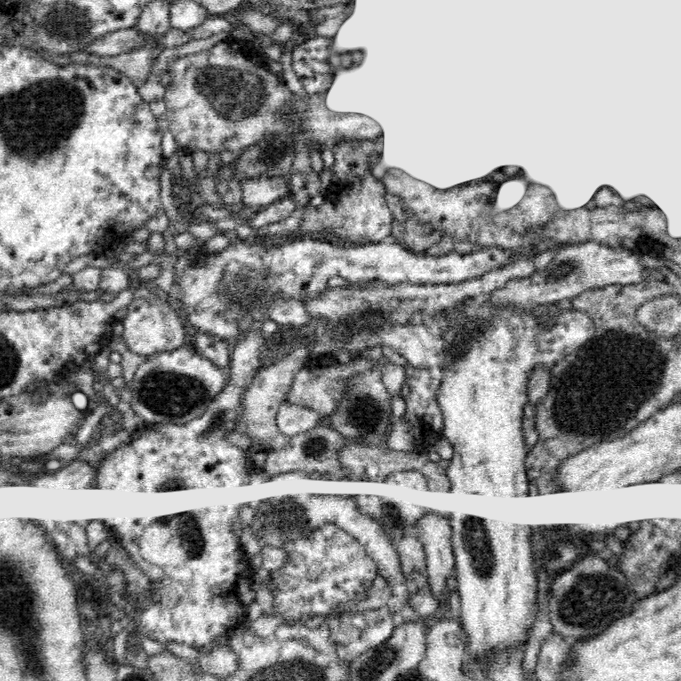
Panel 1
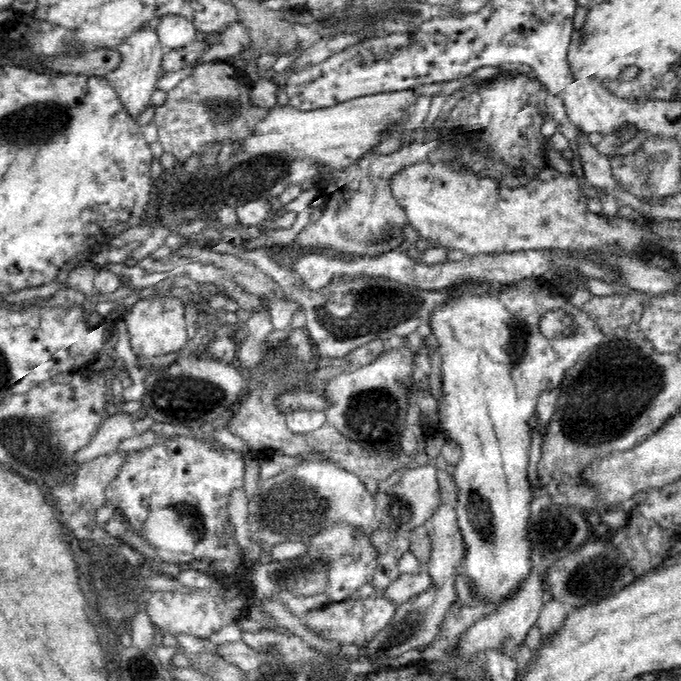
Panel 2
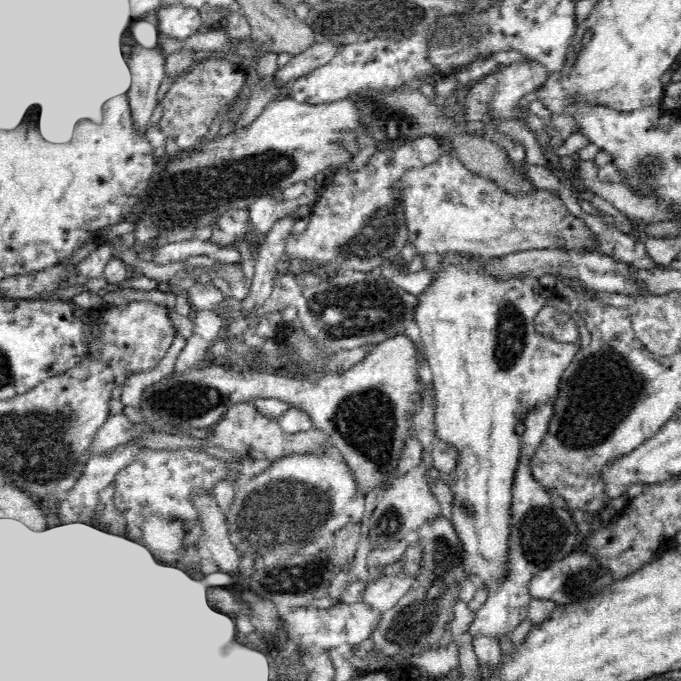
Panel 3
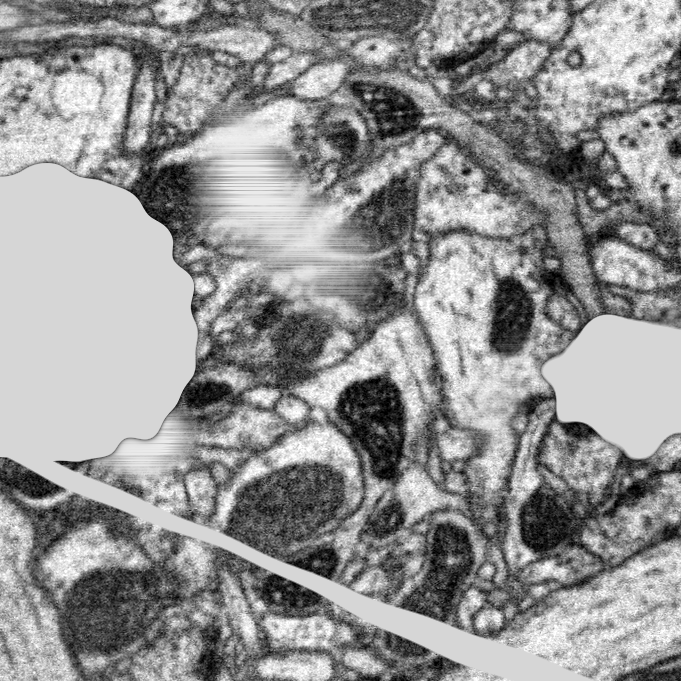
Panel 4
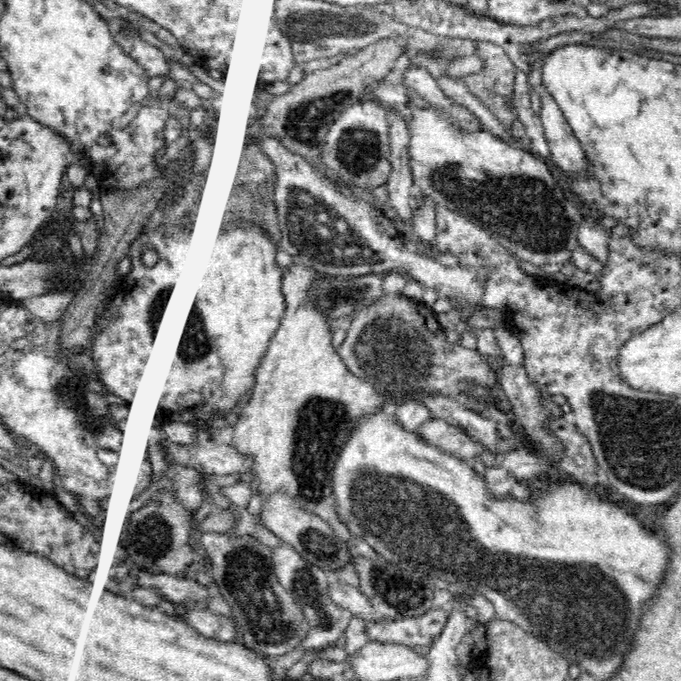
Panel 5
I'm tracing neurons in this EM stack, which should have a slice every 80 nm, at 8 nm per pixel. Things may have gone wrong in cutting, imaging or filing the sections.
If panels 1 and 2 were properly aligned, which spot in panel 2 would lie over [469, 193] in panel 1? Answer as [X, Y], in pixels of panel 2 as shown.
[477, 202]

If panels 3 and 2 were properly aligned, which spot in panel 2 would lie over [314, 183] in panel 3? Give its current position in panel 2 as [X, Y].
[306, 187]

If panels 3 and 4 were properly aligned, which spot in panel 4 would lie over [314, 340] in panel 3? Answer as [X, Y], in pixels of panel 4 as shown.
[318, 330]

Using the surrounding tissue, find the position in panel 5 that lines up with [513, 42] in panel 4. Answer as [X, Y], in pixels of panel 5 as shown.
[161, 50]

